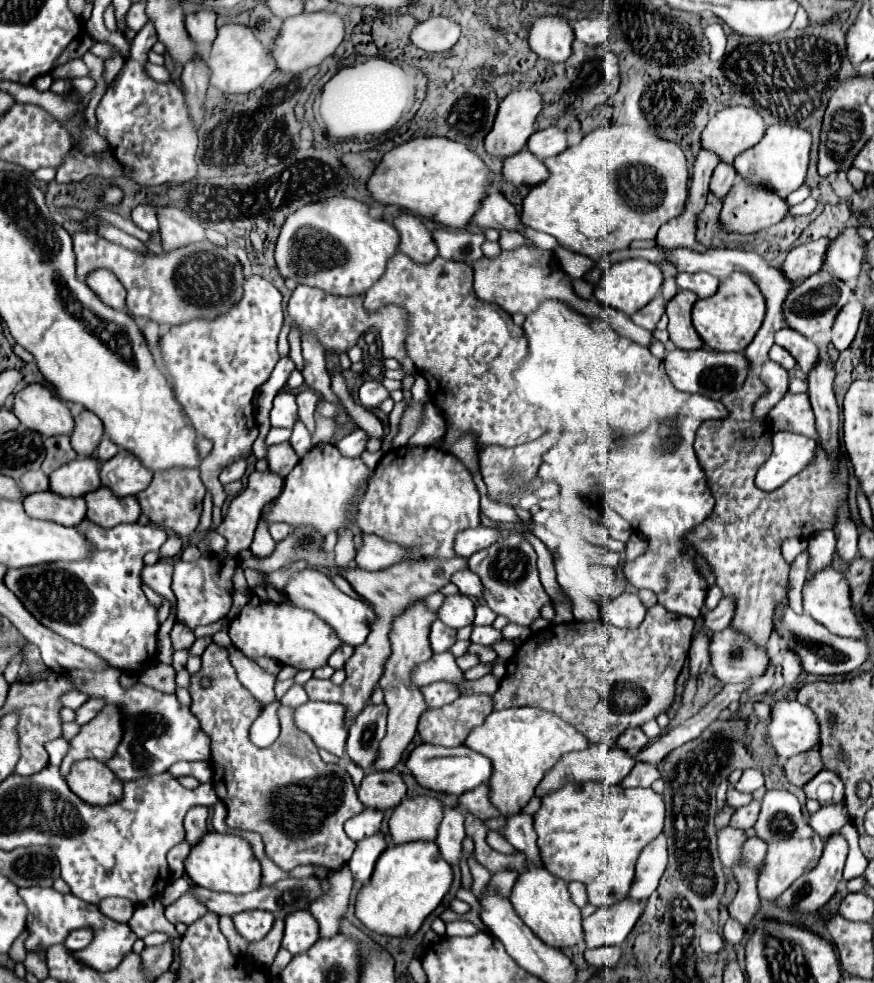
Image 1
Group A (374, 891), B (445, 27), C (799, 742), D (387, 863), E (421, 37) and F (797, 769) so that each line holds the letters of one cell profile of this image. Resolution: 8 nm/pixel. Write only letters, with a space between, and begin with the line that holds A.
A D
B E
C
F

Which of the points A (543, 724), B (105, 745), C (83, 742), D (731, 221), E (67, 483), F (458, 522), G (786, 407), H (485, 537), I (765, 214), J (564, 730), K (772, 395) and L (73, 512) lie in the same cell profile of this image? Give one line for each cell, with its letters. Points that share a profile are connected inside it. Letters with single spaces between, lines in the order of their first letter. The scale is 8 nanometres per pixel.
A J
B C
D I
E
F
G
H
K
L

